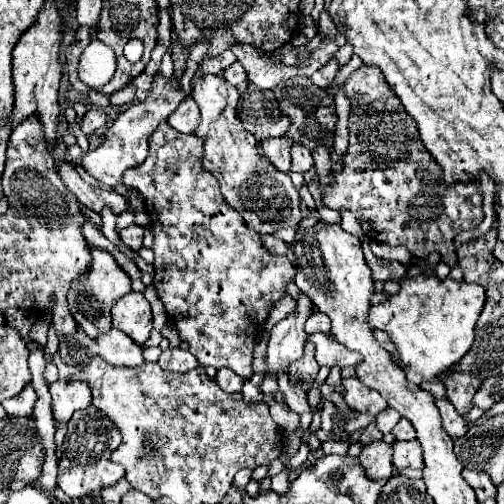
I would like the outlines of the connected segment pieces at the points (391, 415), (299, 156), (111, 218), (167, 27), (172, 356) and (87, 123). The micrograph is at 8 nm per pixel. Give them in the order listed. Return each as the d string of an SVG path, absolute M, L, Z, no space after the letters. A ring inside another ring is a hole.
M386 410L386 412L380 412L378 416L376 416L376 424L378 424L378 428L386 434L386 432L392 432L392 428L398 424L398 420L400 420L400 414L396 412L396 410Z
M294 146L292 150L292 166L290 166L290 172L300 172L300 174L306 174L310 168L314 166L314 160L310 156L310 150L304 148L304 146Z
M106 206L103 208L102 213L102 233L103 235L113 242L126 256L130 256L130 258L134 258L134 252L128 248L128 246L124 246L122 241L118 237L118 233L116 232L116 215L110 210L110 207Z
M166 9L158 11L158 42L167 47L171 45L172 22Z
M170 348L166 352L162 352L160 360L158 360L160 368L166 370L166 372L178 372L178 374L184 374L184 372L190 372L198 366L198 360L188 352L188 350L182 350L182 348Z
M90 108L86 114L84 114L84 120L82 120L82 132L86 136L92 136L100 126L104 126L108 122L108 116L104 110L100 108Z

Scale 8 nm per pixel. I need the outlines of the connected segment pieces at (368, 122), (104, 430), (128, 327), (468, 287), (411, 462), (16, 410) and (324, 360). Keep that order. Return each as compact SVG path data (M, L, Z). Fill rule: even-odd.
M362 64L358 70L350 74L350 78L344 84L344 90L352 102L350 124L348 124L350 144L344 154L342 172L332 174L334 176L332 186L322 186L324 204L336 212L350 210L358 218L364 234L374 242L382 242L388 246L406 246L418 260L426 260L430 252L440 252L442 260L450 268L454 268L458 264L454 252L454 236L460 234L462 230L476 228L484 220L479 183L474 179L468 183L459 182L454 186L454 192L452 188L446 186L442 178L442 168L436 164L436 160L422 144L414 118L410 118L410 114L402 110L398 96L392 94L390 86L386 84L378 68Z
M94 406L76 412L68 422L68 432L62 446L58 488L62 488L70 498L80 498L88 492L92 494L106 486L114 486L124 476L124 468L112 464L110 460L110 454L118 446L120 446L120 432L118 428L114 428L112 420L106 414L102 414Z
M128 292L112 308L112 328L122 330L140 346L152 330L152 310L142 292Z
M418 274L400 282L400 292L388 300L374 304L368 312L368 326L384 330L398 348L398 356L406 366L406 378L414 384L438 380L474 342L474 324L484 306L484 288L480 284L456 282L452 278L436 278Z
M410 440L410 442L394 442L394 468L396 470L404 470L404 468L424 468L424 460L422 460L422 448L418 440Z
M28 384L18 396L4 402L4 410L8 416L28 416L32 414L34 402L36 402L36 394L34 394L34 388Z
M316 332L316 334L308 336L308 342L312 342L316 346L316 360L320 366L346 368L346 366L358 366L362 362L360 354L346 350L346 346L342 346L334 336Z

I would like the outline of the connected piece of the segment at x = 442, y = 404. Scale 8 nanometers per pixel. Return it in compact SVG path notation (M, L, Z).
M438 398L438 400L436 400L436 406L438 406L440 416L442 416L442 428L448 432L448 436L450 436L452 440L462 438L468 428L466 428L466 422L456 414L454 406L452 406L446 398Z

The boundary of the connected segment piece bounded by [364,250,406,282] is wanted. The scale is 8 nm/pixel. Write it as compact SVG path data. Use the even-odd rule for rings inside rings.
M364 250L366 254L366 262L372 270L372 278L376 282L388 282L388 280L400 280L406 274L406 266L402 266L400 262L386 262L380 260L372 254L372 250Z

